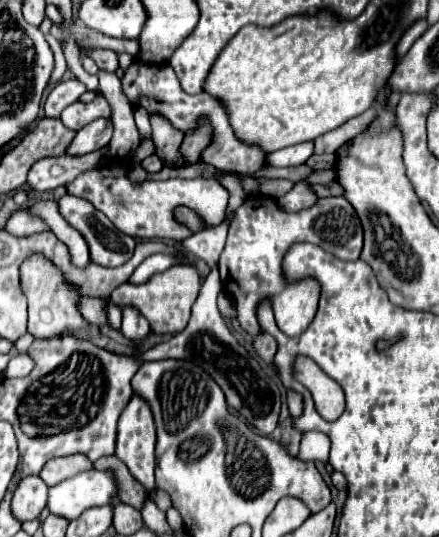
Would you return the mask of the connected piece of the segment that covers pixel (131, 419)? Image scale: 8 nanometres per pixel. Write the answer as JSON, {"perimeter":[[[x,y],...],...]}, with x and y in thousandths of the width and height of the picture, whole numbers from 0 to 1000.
{"perimeter":[[[301,736],[287,762],[278,765],[269,780],[269,814],[264,814],[264,851],[287,862],[292,877],[305,892],[319,896],[319,903],[342,918],[351,911],[351,825],[355,825],[355,803],[342,758],[328,743],[314,736]]]}

